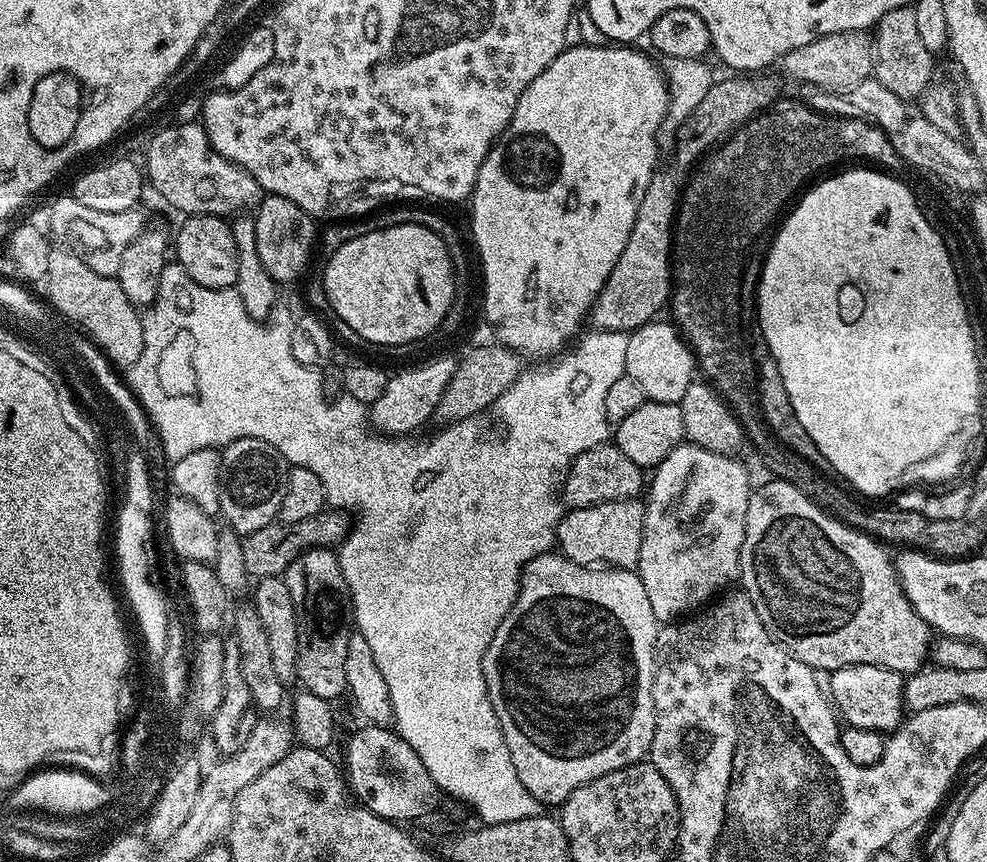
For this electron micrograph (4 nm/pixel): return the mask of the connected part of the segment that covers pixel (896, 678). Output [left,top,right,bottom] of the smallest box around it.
[831,666,906,734]

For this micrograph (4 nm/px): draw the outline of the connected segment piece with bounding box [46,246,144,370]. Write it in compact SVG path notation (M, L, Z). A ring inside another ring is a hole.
M56 246L53 247L50 254L50 270L48 271L46 287L48 287L48 295L46 296L52 308L61 317L65 316L70 323L77 324L85 332L81 333L95 344L117 369L126 370L130 366L134 366L134 362L138 362L138 354L142 354L144 322L137 305L132 304L130 298L126 298L126 294L117 280L90 270L90 266L86 266L86 262L82 262L82 258L77 256L75 252L70 252L63 246Z

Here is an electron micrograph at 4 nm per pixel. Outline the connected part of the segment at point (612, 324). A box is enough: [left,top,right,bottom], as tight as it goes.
[590,74,777,333]

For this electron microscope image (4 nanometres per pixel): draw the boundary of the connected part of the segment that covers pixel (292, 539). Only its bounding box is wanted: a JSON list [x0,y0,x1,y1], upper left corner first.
[241,510,349,580]

